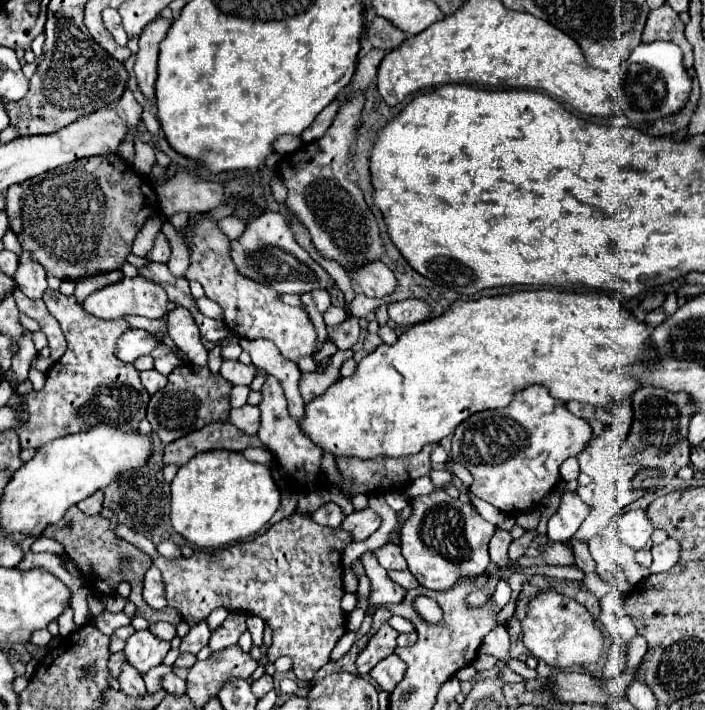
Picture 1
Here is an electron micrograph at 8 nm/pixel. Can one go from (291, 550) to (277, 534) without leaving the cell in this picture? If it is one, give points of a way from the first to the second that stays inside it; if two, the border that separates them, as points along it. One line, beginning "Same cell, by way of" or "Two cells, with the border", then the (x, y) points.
Same cell, by way of (283, 542)

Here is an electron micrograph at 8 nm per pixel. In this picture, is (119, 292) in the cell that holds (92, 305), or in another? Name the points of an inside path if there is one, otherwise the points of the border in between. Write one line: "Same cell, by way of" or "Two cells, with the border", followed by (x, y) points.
Same cell, by way of (93, 303)

